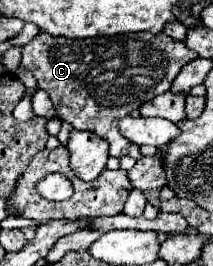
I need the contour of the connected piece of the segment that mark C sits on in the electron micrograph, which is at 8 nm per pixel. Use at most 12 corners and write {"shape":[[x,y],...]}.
{"shape":[[40,32],[22,66],[60,120],[128,154],[118,122],[196,56],[162,32]]}

